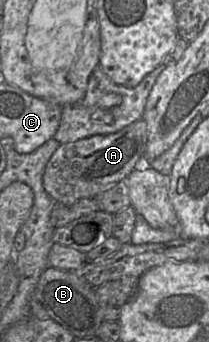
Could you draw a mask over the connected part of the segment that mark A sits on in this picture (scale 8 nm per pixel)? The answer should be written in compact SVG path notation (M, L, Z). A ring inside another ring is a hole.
M141 118L116 133L93 135L61 144L45 167L44 189L57 203L64 205L71 205L81 198L94 198L127 179L137 161L145 156L147 141L147 124Z

